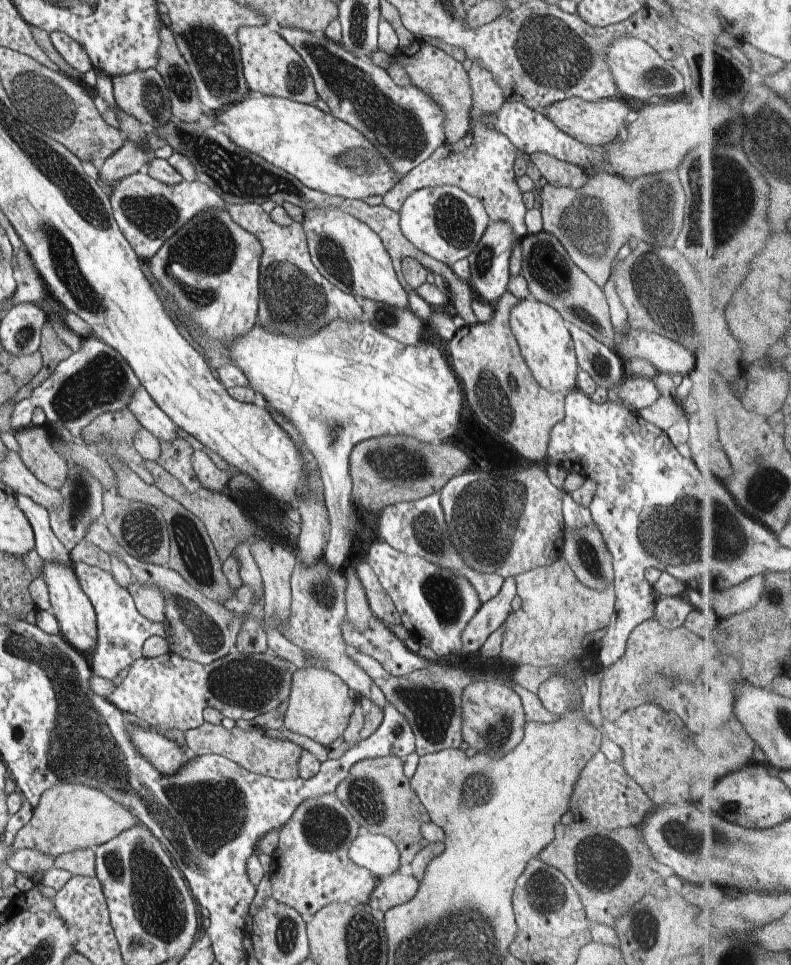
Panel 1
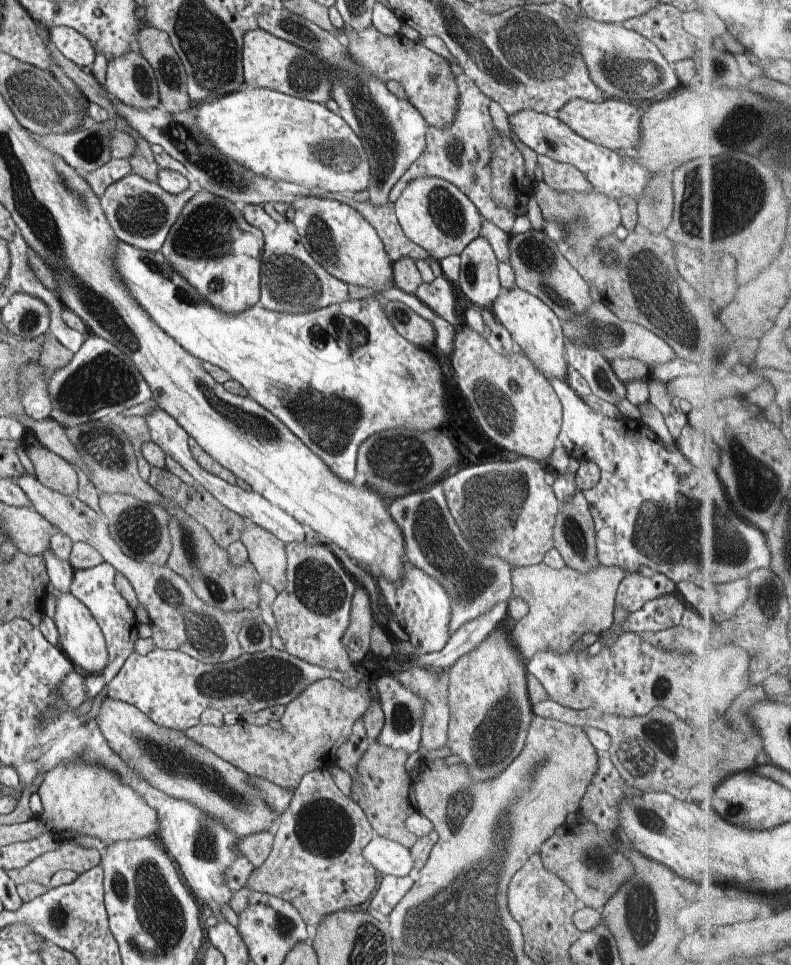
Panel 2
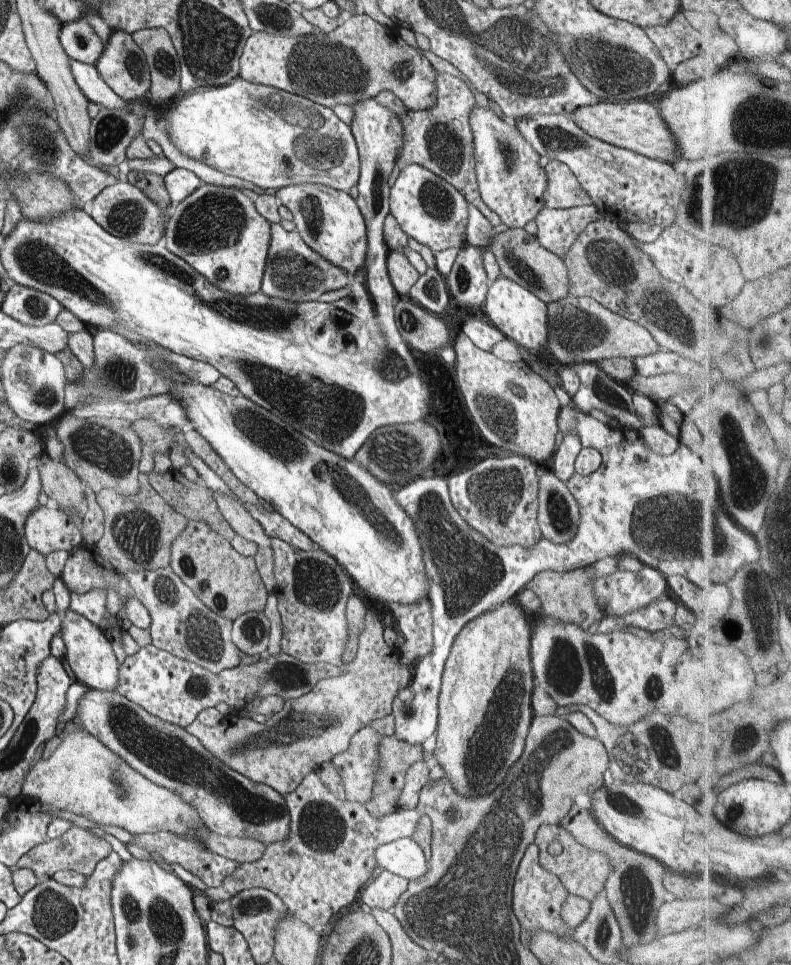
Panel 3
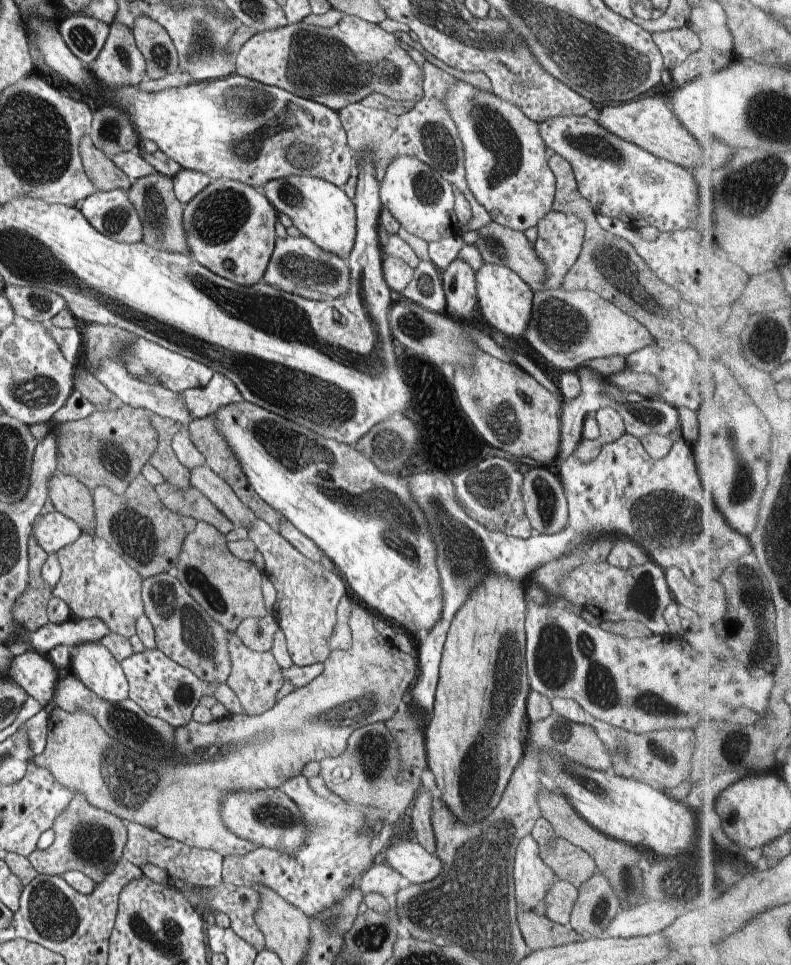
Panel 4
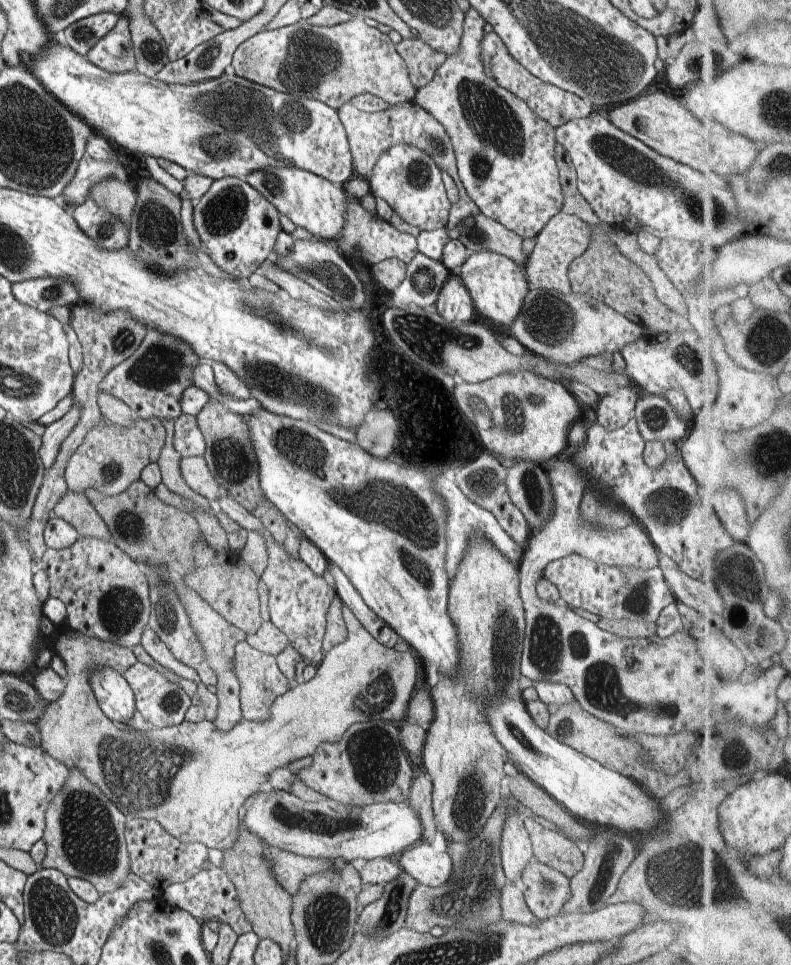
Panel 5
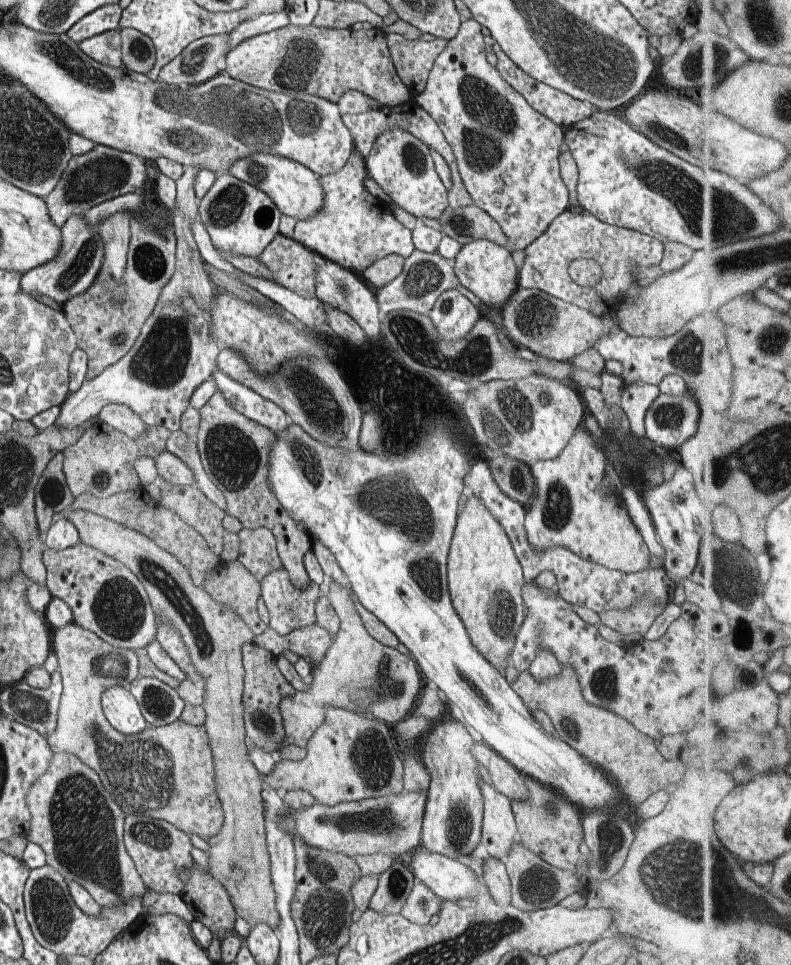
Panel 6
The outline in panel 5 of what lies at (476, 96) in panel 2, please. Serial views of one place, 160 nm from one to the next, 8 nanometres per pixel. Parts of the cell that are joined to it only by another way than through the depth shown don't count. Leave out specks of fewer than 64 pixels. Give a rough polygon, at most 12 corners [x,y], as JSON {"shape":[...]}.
{"shape":[[413,103],[337,112],[353,167],[368,181],[390,147],[415,146],[458,185],[446,228],[480,213],[444,126]]}

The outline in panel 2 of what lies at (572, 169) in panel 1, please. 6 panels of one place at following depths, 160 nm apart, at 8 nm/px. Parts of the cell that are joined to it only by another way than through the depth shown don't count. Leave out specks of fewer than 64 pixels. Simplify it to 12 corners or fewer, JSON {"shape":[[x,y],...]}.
{"shape":[[537,156],[543,181],[558,192],[592,192],[578,168]]}

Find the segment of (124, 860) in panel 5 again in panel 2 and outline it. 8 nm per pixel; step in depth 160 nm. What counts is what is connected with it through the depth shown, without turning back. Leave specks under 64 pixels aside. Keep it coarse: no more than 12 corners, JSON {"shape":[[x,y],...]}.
{"shape":[[61,839],[9,877],[16,886],[48,887],[60,870],[77,875],[101,864],[100,852]]}

